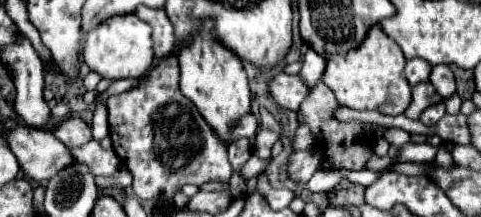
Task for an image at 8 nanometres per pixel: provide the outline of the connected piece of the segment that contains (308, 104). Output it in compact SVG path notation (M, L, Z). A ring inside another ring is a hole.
M318 81L316 87L310 91L310 95L300 105L300 111L298 111L300 123L310 125L314 137L318 139L316 141L316 149L320 149L322 155L324 155L324 163L322 165L338 167L338 169L364 169L364 163L374 155L372 143L360 141L364 131L362 131L358 121L356 123L340 123L340 121L336 121L332 117L336 107L338 107L338 103L336 103L334 93L322 81ZM322 135L324 135L324 141L322 141Z

